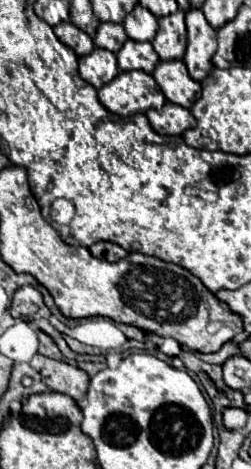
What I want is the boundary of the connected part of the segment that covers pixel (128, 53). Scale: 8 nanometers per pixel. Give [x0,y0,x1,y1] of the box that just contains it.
[116,39,160,73]

